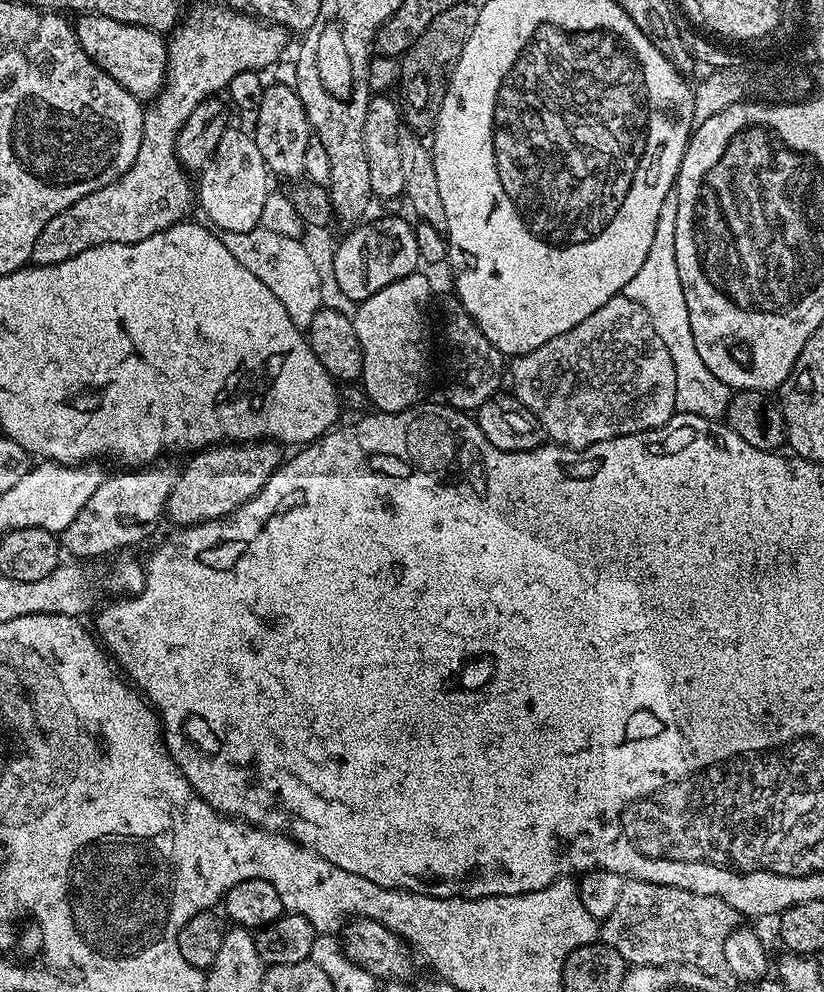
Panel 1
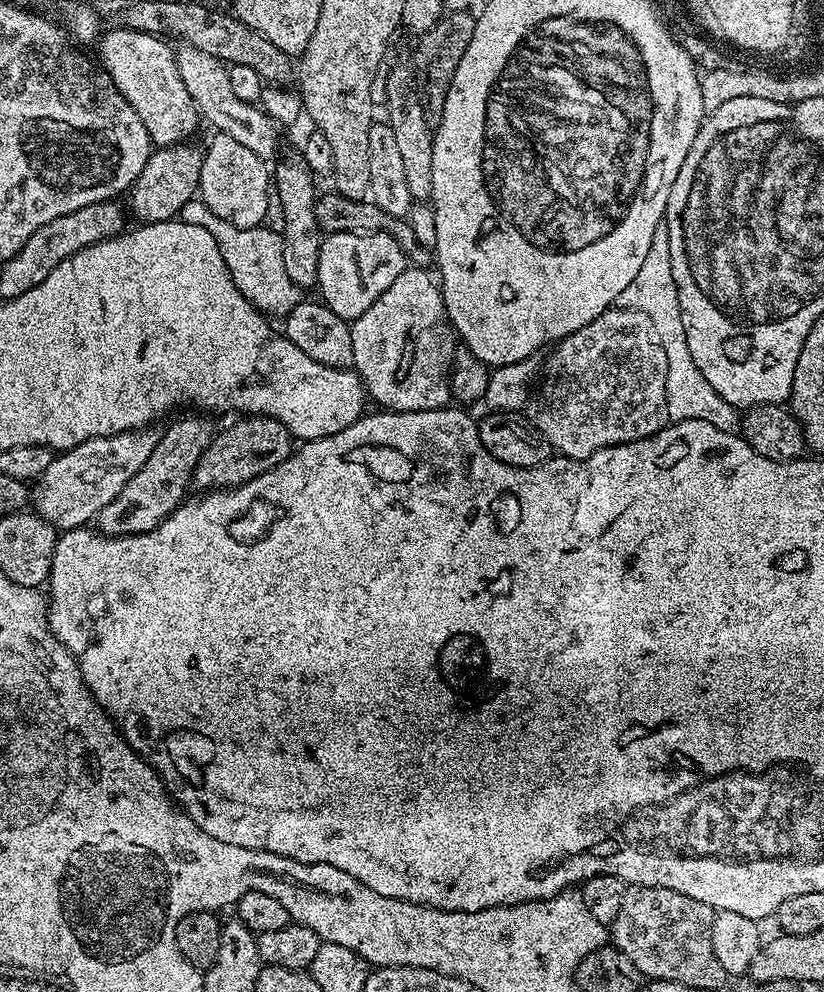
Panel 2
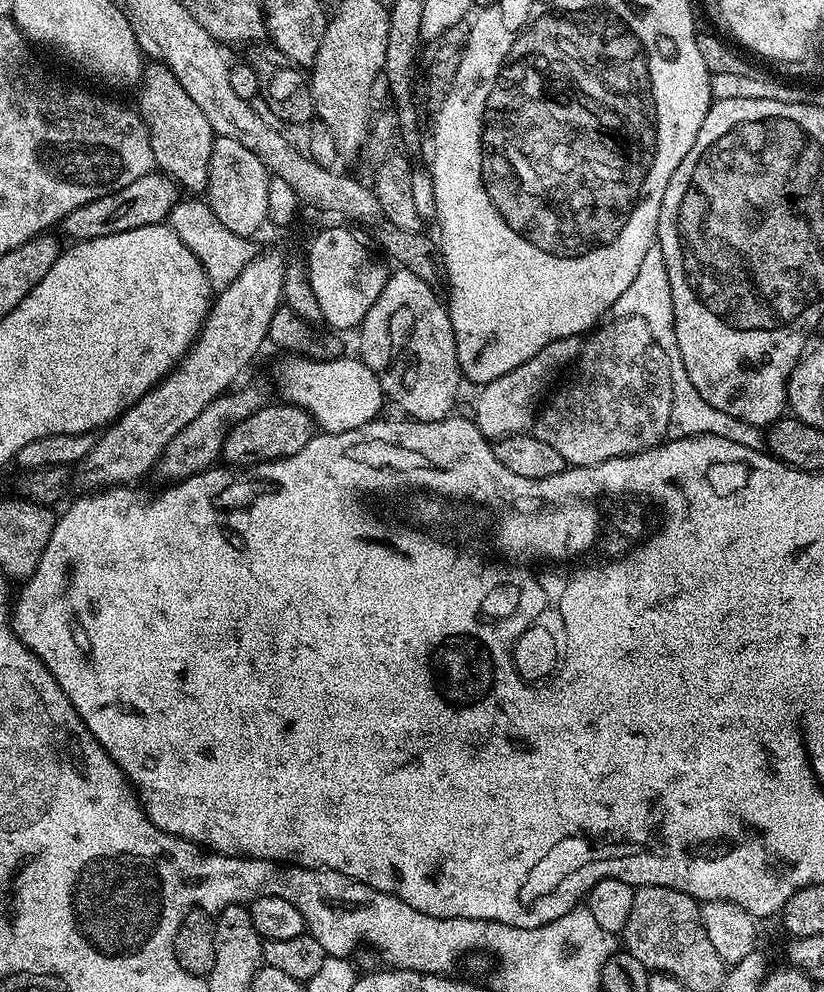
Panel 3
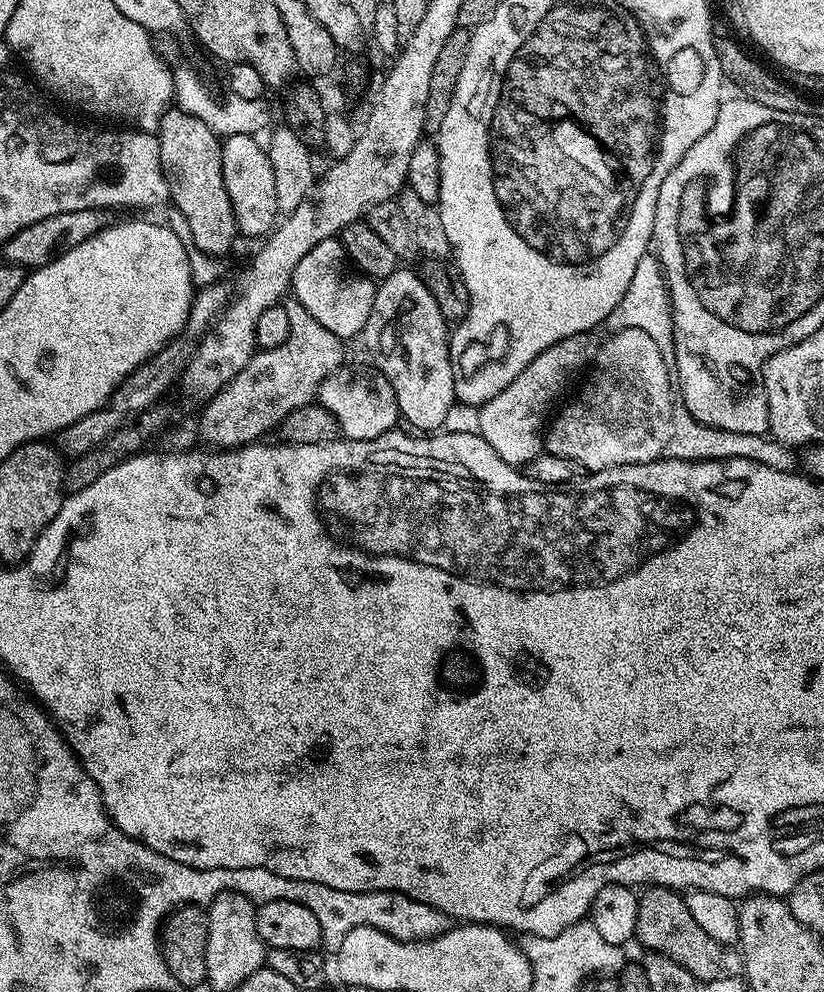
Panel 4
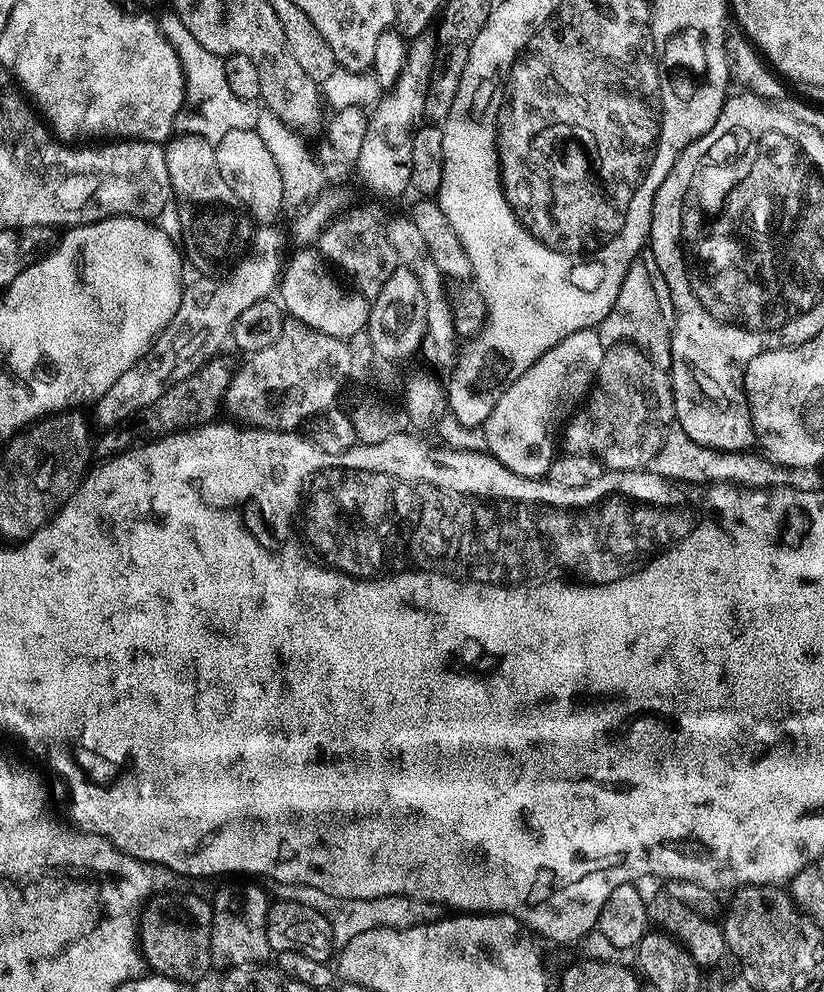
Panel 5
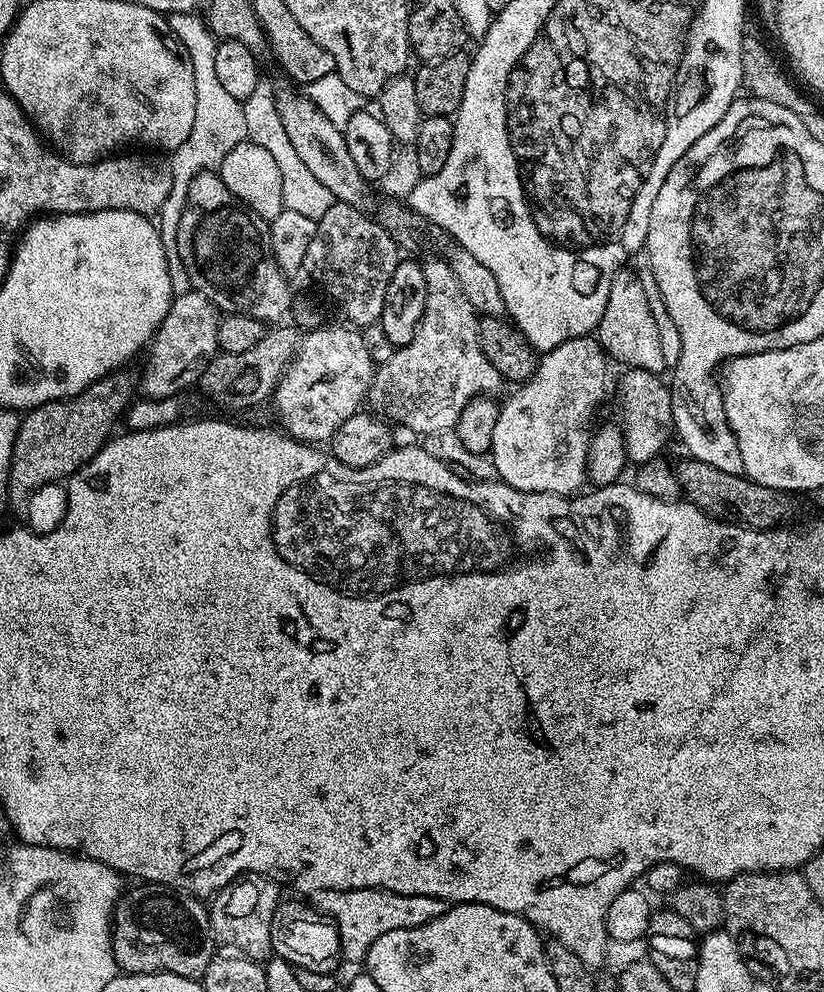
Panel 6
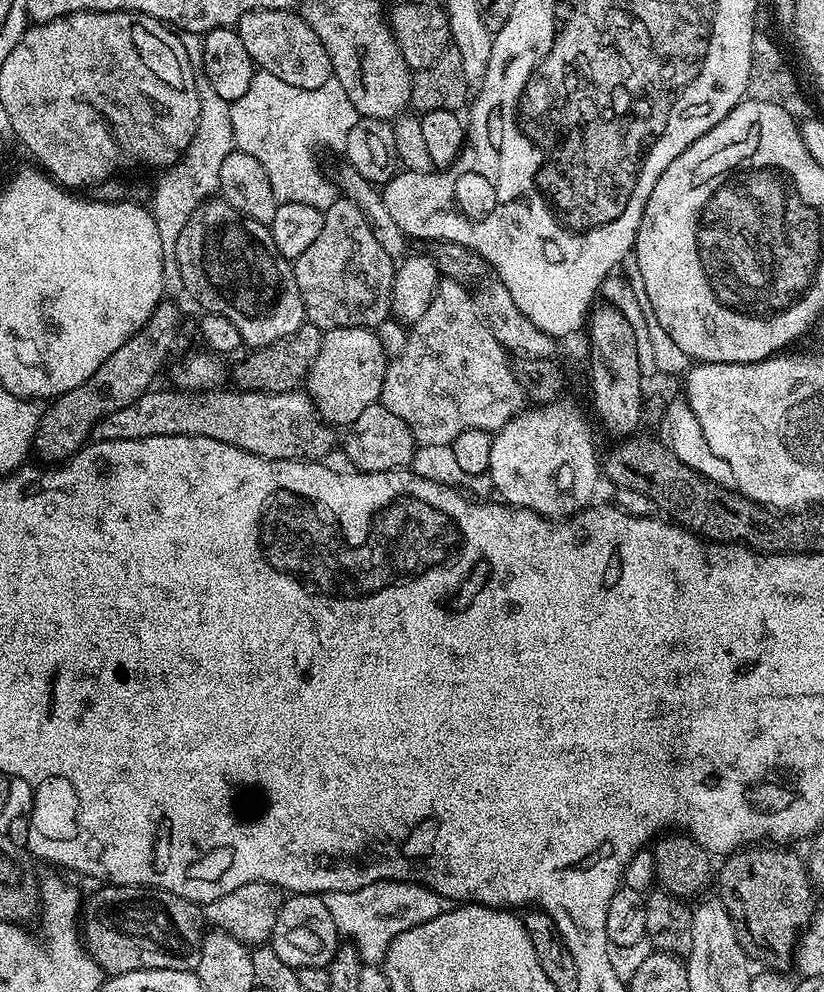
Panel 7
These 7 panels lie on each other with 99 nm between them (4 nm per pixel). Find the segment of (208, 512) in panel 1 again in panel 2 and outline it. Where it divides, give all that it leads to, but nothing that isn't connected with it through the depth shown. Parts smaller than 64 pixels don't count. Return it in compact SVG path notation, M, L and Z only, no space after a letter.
M255 414L236 418L229 428L224 428L213 435L210 446L198 458L198 466L192 475L192 484L200 490L223 490L239 488L256 476L274 470L294 451L294 437L288 433L286 426L269 416Z

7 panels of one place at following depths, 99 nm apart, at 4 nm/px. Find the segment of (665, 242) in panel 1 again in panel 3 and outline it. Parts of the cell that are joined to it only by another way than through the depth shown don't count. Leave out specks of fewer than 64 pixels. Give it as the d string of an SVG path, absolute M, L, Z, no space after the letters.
M659 243L652 244L650 250L638 269L634 282L630 282L628 289L618 297L611 310L613 317L637 316L650 326L650 334L654 334L654 342L662 346L662 354L666 354L666 362L670 362L670 386L672 387L672 401L670 402L670 426L668 436L681 440L687 436L717 436L726 438L726 442L738 442L738 446L750 446L763 449L766 436L761 429L752 424L742 422L738 418L730 418L730 414L722 414L714 410L700 394L694 390L690 376L686 374L686 366L682 366L682 354L678 354L678 334L674 334L674 298L670 294L670 274L666 274L666 258L662 258Z

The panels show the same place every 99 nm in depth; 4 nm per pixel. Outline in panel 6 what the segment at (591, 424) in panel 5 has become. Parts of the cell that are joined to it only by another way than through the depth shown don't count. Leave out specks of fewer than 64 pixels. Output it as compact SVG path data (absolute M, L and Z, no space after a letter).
M628 368L625 373L616 388L616 404L620 407L618 423L624 432L628 459L639 466L657 459L668 439L673 439L672 390L665 381L664 384L660 381L661 377L655 372Z

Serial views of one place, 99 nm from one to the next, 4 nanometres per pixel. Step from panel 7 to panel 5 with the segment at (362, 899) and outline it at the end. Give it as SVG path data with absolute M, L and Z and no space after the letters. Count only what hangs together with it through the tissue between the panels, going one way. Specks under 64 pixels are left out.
M276 884L274 896L276 900L302 902L302 906L310 906L310 910L318 910L330 924L333 941L343 946L362 934L362 930L375 928L413 928L419 924L433 924L441 919L442 909L439 904L432 904L428 900L415 900L409 896L383 896L369 900L343 900L334 898L330 894L322 894L322 890L314 890L314 886L301 884Z

